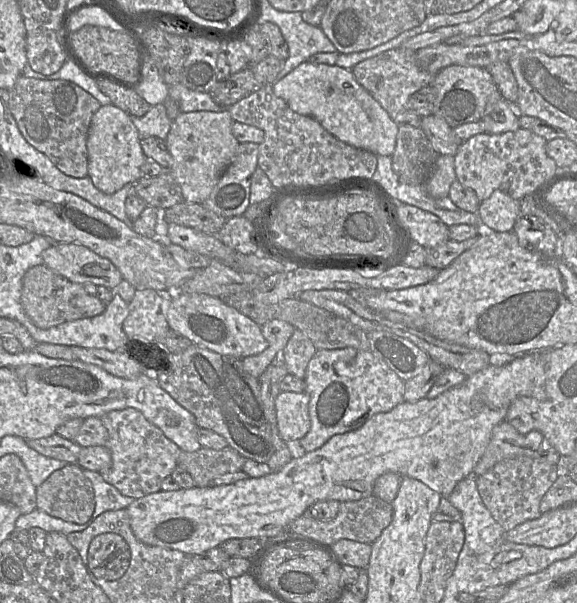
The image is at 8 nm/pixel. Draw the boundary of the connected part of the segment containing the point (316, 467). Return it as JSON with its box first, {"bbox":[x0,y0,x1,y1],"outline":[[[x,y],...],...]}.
{"bbox":[126,353,546,556],"outline":[[[539,353],[513,356],[517,357],[508,363],[490,364],[467,376],[463,383],[434,399],[425,397],[419,401],[402,402],[391,411],[377,413],[361,427],[336,434],[322,447],[293,457],[279,471],[225,485],[160,490],[135,499],[126,508],[131,529],[144,544],[179,550],[186,556],[194,556],[218,547],[229,539],[276,537],[317,501],[355,501],[373,495],[375,480],[386,472],[420,480],[442,497],[448,498],[461,480],[473,476],[474,468],[490,442],[493,428],[506,420],[512,402],[522,396],[546,399],[546,374]]]}

